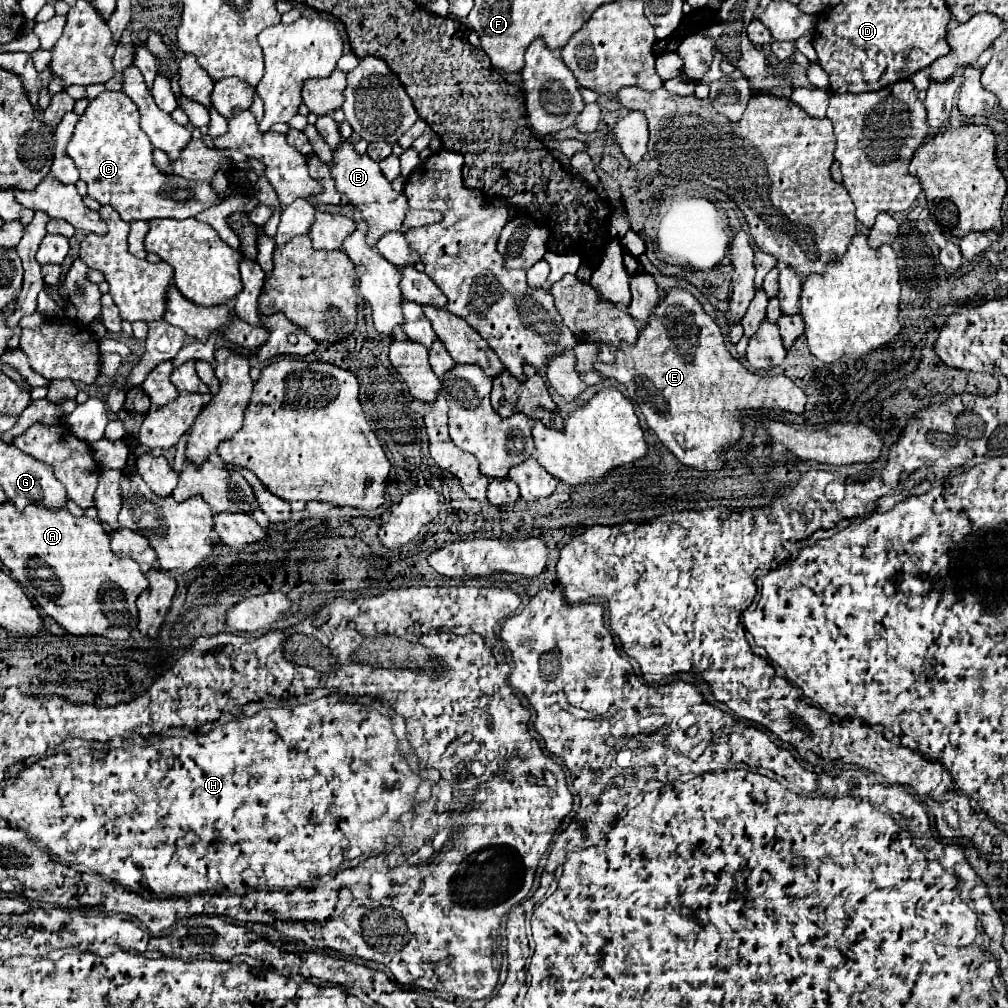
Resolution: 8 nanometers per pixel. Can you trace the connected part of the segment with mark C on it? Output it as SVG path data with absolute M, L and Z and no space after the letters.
M104 91L89 101L68 143L68 157L88 185L88 195L100 205L114 207L122 221L136 219L188 219L220 201L210 183L186 181L178 175L164 175L152 163L152 143L140 129L140 115L124 93Z

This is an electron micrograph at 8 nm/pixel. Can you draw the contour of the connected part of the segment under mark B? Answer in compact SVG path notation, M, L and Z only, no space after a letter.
M342 141L340 147L334 151L334 165L330 167L332 177L336 179L336 189L344 193L350 203L360 211L360 219L368 223L368 235L366 243L374 247L380 237L384 237L390 231L402 231L406 233L408 229L432 225L436 221L442 221L440 211L414 211L408 207L408 199L404 193L396 193L390 187L390 181L384 179L380 167L376 161L372 161L368 155L360 157L352 141Z

